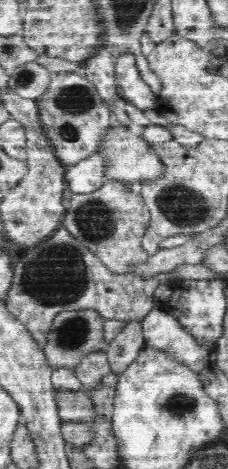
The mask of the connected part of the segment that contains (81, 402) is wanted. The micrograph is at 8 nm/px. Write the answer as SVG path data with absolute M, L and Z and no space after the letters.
M56 391L55 403L58 404L61 421L73 421L74 423L94 421L96 410L94 410L91 397L84 391Z

